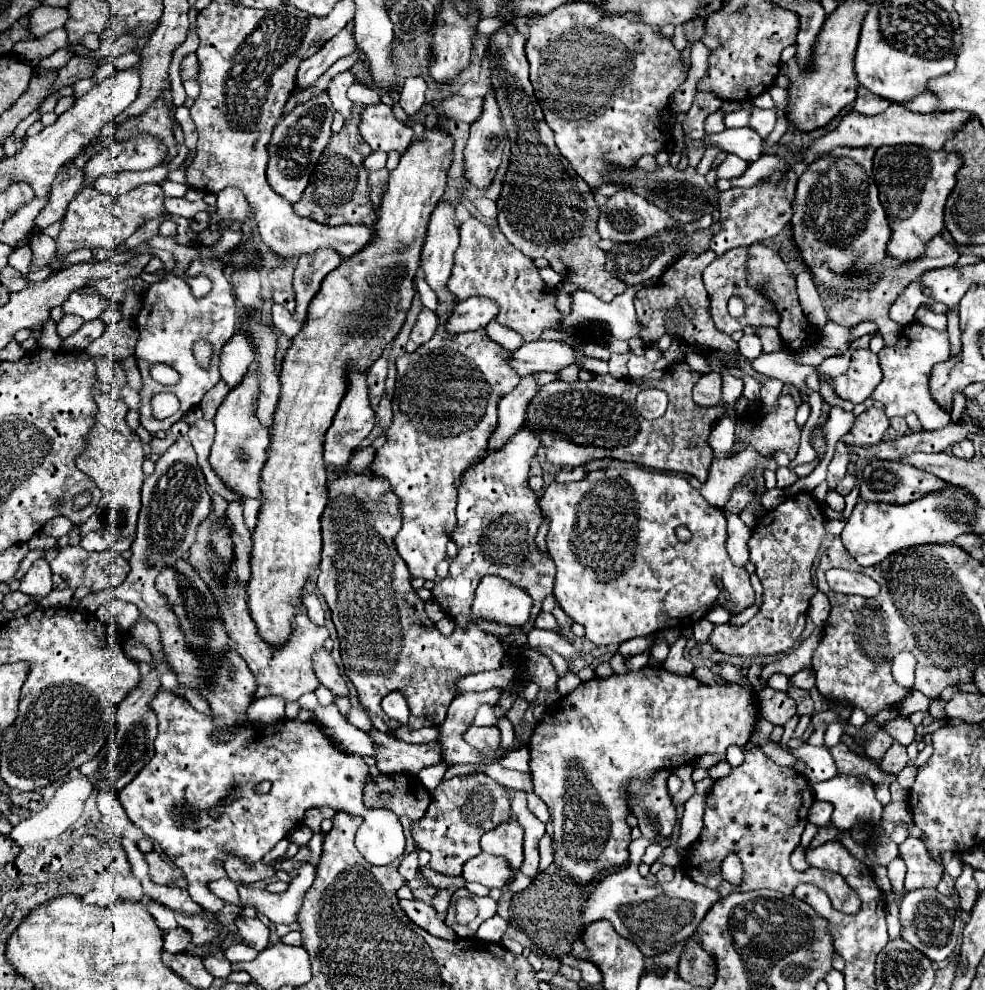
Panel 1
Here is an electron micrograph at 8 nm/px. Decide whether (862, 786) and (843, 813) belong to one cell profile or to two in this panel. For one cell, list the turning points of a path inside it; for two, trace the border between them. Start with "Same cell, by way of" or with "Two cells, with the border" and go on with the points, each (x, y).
Same cell, by way of (847, 799)

